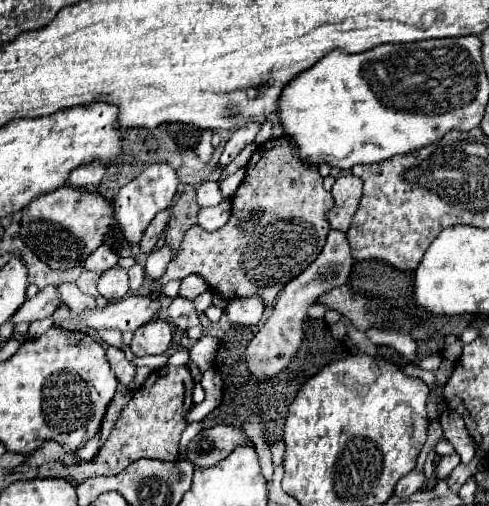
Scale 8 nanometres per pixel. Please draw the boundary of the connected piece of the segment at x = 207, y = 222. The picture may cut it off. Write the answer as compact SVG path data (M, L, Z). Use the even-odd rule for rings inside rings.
M225 200L213 208L201 208L199 226L205 230L219 230L221 226L227 224L229 216L231 216L231 202Z

